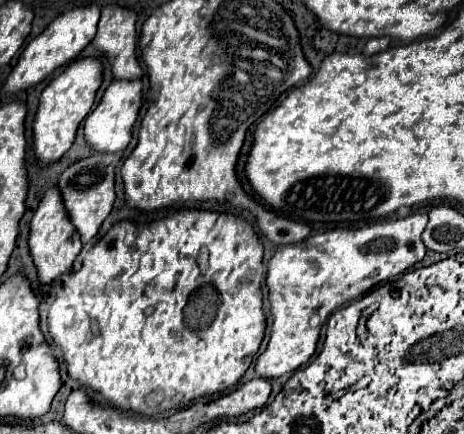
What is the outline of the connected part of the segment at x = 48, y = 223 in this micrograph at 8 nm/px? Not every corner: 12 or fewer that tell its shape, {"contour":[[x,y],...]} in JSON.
{"contour":[[58,187],[32,217],[28,243],[38,277],[72,269],[82,249]]}

